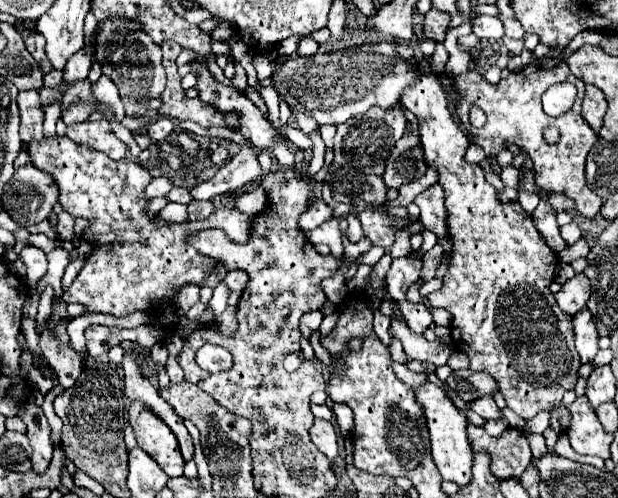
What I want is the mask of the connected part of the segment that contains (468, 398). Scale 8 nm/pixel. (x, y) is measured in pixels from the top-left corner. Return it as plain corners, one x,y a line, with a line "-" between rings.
460,369
460,371
452,371
452,375
446,379
446,389
454,389
454,393
462,397
462,401
472,403
478,397
492,395
494,391
498,391
498,385
486,373

